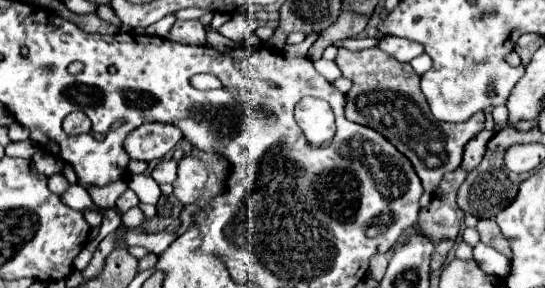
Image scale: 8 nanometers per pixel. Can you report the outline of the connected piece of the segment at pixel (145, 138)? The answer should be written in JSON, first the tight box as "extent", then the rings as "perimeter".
{"extent":[124,122,182,162],"perimeter":[[[146,122],[128,134],[128,140],[124,140],[124,150],[134,160],[152,162],[164,158],[164,154],[168,154],[180,138],[182,132],[178,126],[164,122]]]}

